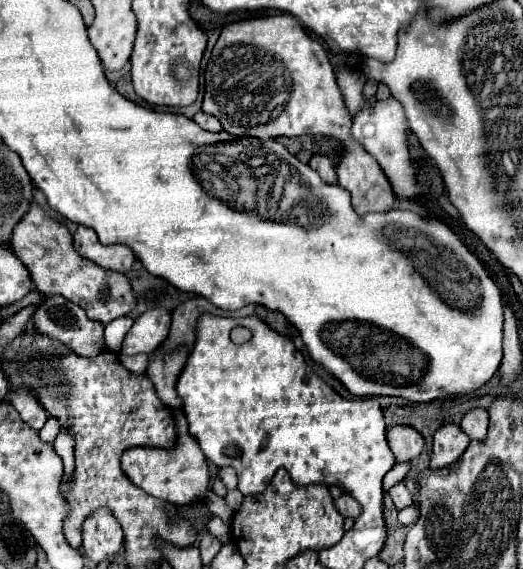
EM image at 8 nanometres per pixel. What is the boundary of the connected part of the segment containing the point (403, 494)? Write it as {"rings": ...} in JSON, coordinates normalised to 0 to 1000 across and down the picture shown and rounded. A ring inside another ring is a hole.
{"rings":[[[763,847],[759,854],[751,854],[744,868],[748,868],[751,886],[755,886],[755,893],[759,893],[759,896],[771,896],[771,893],[778,893],[778,889],[786,889],[786,886],[790,886],[790,875],[786,875],[786,868],[782,868],[782,861],[774,858],[774,851],[771,851],[771,847]]]}

